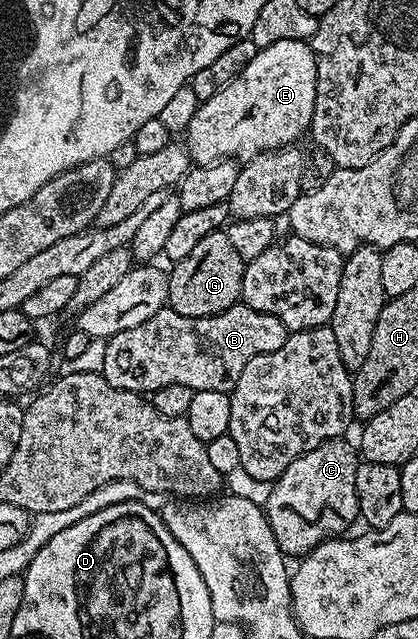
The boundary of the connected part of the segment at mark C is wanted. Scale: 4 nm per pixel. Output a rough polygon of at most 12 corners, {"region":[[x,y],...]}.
{"region":[[324,441],[273,482],[264,506],[281,533],[281,509],[317,509],[319,493],[355,491],[358,450]]}

